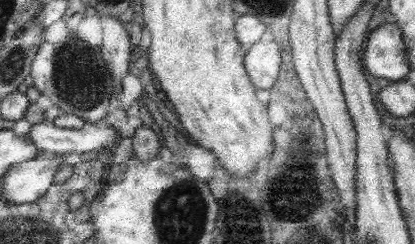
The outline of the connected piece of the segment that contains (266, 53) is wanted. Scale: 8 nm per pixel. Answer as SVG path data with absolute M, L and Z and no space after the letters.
M270 37L251 48L246 57L246 64L258 90L273 90L281 74L281 62L279 44Z

